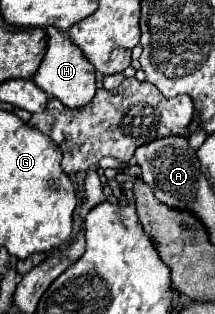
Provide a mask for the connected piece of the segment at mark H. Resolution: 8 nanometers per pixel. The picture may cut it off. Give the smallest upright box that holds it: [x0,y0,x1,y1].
[33,28,95,108]

